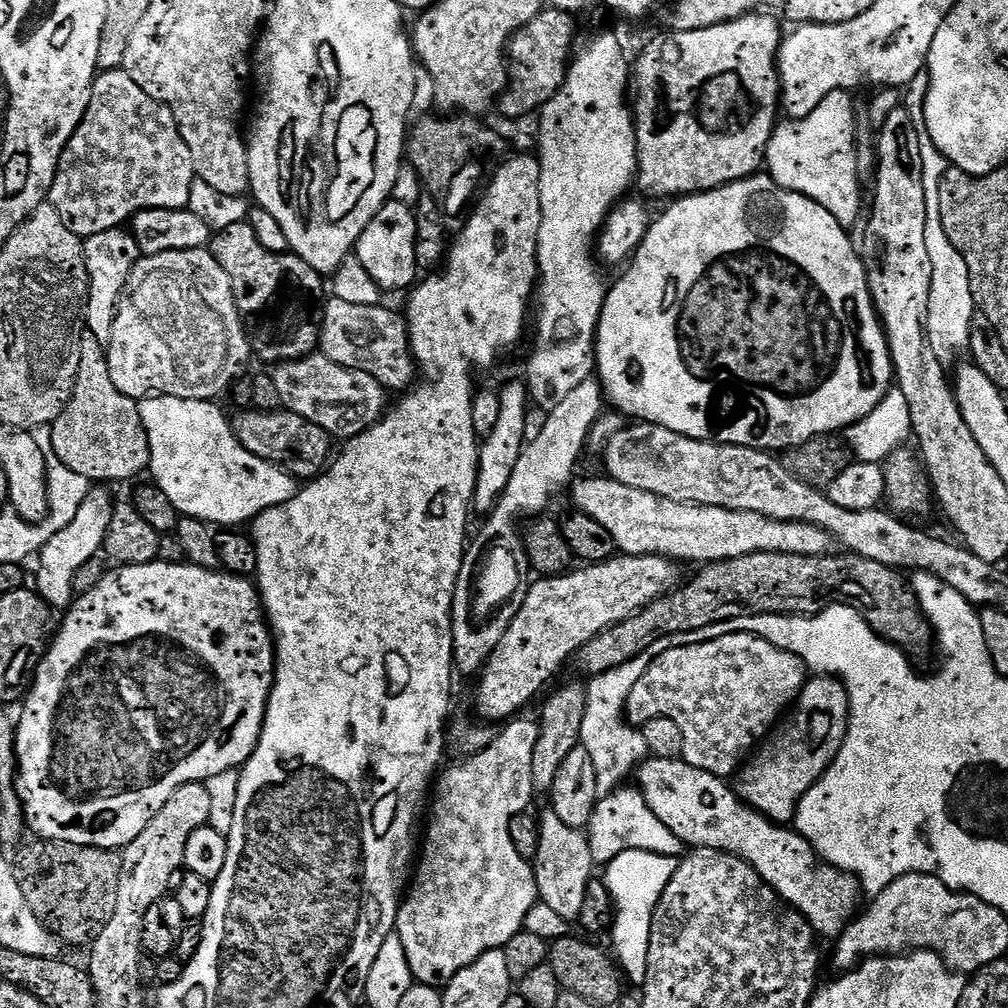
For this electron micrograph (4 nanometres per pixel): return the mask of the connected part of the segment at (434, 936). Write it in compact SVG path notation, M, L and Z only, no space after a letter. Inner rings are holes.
M516 718L511 722L505 723L497 731L495 738L490 742L490 746L486 746L486 750L461 759L459 762L456 762L453 768L446 769L447 767L445 767L443 769L443 772L445 771L444 777L442 777L442 772L439 779L435 781L434 795L430 800L432 813L428 816L428 833L425 836L423 833L422 851L418 856L418 867L415 869L414 879L411 881L410 887L407 889L396 915L396 927L394 929L394 934L402 942L402 950L406 950L406 962L412 971L412 979L417 984L425 984L431 988L443 989L454 978L454 974L458 974L458 970L466 970L466 966L470 966L470 962L474 962L482 953L489 952L495 948L501 950L505 948L510 942L510 938L514 938L514 934L525 931L524 923L526 922L526 916L540 900L535 867L529 861L524 860L522 854L518 854L518 850L514 850L514 842L510 842L510 818L514 818L520 812L529 811L530 805L528 803L531 802L532 796L534 797L532 759L534 758L534 746L538 742L538 734L540 733L539 723L535 719L520 719L524 718Z

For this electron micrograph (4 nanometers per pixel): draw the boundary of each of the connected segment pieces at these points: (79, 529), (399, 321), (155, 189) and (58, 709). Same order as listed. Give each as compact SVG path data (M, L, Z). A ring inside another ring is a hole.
M96 486L88 491L82 506L78 506L78 514L74 514L74 522L54 533L38 553L40 569L36 572L34 588L53 609L64 610L73 603L74 574L78 574L80 567L86 566L90 558L101 555L114 507L114 499L104 488L107 487Z
M329 297L320 314L319 351L342 367L368 372L387 391L404 392L415 383L414 374L418 372L409 346L407 319L384 307L382 304L357 306Z
M100 72L92 83L90 106L86 106L86 114L78 130L74 130L70 142L62 150L46 200L73 234L87 238L127 225L132 217L151 208L187 208L192 183L196 179L190 146L186 146L178 130L172 109L150 98L150 94L146 94L146 90L142 90L128 72Z
M157 562L142 566L125 564L115 570L105 571L102 582L98 582L94 590L83 593L63 616L60 629L58 624L42 662L36 668L36 675L32 677L32 687L22 701L24 709L15 725L18 771L14 787L20 797L23 819L32 820L32 828L37 837L55 838L58 842L67 844L82 844L84 848L124 846L131 837L142 834L144 825L152 819L153 812L157 812L160 805L168 801L168 796L174 794L178 786L206 782L214 778L214 774L222 774L231 768L239 770L254 754L276 677L274 637L264 614L264 602L257 585L247 575L200 568L197 564L187 562Z

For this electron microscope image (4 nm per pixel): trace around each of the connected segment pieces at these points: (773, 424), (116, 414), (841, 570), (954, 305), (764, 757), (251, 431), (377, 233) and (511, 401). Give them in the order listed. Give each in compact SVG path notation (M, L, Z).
M767 174L748 176L744 180L736 180L732 184L715 188L712 192L698 192L691 196L682 196L669 204L672 205L657 220L655 217L649 223L647 234L642 238L640 245L636 247L636 252L632 255L630 263L623 269L623 271L625 270L624 277L613 288L611 285L604 297L604 309L600 315L600 325L596 327L595 371L598 373L598 379L604 389L607 403L615 411L631 418L633 421L666 426L666 430L674 430L674 434L682 434L686 438L709 440L712 444L737 444L743 448L758 448L773 454L780 454L789 448L802 446L813 440L815 436L843 433L845 429L862 419L866 419L879 406L889 389L893 387L894 373L892 371L892 355L888 349L884 325L880 323L880 318L876 315L876 307L872 305L872 295L868 289L868 271L864 268L864 262L857 245L855 248L852 245L851 238L848 237L849 229L840 224L838 218L834 218L834 214L830 214L830 210L826 210L826 206L818 206L818 202L778 186L778 182L774 182L771 176Z
M91 334L85 335L80 342L80 361L76 385L72 397L62 414L52 425L52 449L54 454L74 474L82 474L89 482L108 482L104 480L132 480L139 472L149 471L152 459L150 458L150 442L146 438L146 426L142 426L140 405L131 400L114 382L110 382L110 366L105 345L98 342Z
M758 552L746 554L742 558L730 558L729 560L715 560L712 564L703 565L697 576L692 576L683 581L671 592L659 596L654 602L650 602L641 612L635 612L630 618L602 630L586 646L582 646L574 657L585 677L600 676L602 673L622 666L638 654L642 654L648 646L667 635L686 634L697 632L706 626L721 624L734 618L746 618L747 616L761 616L762 614L778 614L779 616L817 616L822 610L826 610L833 602L851 604L860 611L864 621L881 636L883 640L889 640L897 647L912 654L914 650L920 650L930 644L934 638L934 629L931 622L925 618L920 609L920 603L911 583L903 580L901 573L894 568L882 566L882 562L874 562L870 558L843 554L825 554L823 556L803 556L802 554L790 554L789 552Z
M927 71L919 72L914 77L910 91L912 91L910 111L922 146L922 174L926 190L926 254L930 254L930 266L934 266L930 286L930 306L928 307L928 337L934 346L934 354L938 354L938 358L945 366L952 366L957 363L956 355L960 351L964 352L968 347L972 319L978 314L978 309L974 302L974 294L970 290L970 270L966 270L966 258L962 258L962 254L958 254L958 250L954 250L954 242L950 242L950 238L946 238L946 230L942 226L940 183L948 173L950 165L938 150L938 146L934 146L934 138L930 138L930 130L926 130L924 107L928 93Z
M813 675L805 683L804 689L796 697L794 707L775 729L771 739L761 743L751 759L735 773L736 795L748 807L761 812L766 819L776 824L787 825L795 821L800 799L821 780L826 769L834 762L847 733L846 686L834 676Z
M240 410L237 413L236 417L234 415L231 417L230 423L240 445L250 450L250 454L282 466L284 471L297 481L307 482L319 476L333 455L333 437L321 426L307 421L296 413L285 410L274 412Z
M389 202L374 214L356 243L354 255L360 259L366 274L382 290L388 288L411 289L418 280L418 269L415 260L415 218L413 209L406 204Z
M523 379L512 380L504 389L498 392L502 402L498 413L498 423L494 430L490 430L488 436L483 437L479 445L480 468L476 472L476 492L471 498L470 504L483 514L491 514L500 501L500 496L506 490L510 482L510 474L514 474L514 466L518 466L518 458L525 446L523 434L525 433L526 414L530 407L528 385Z

